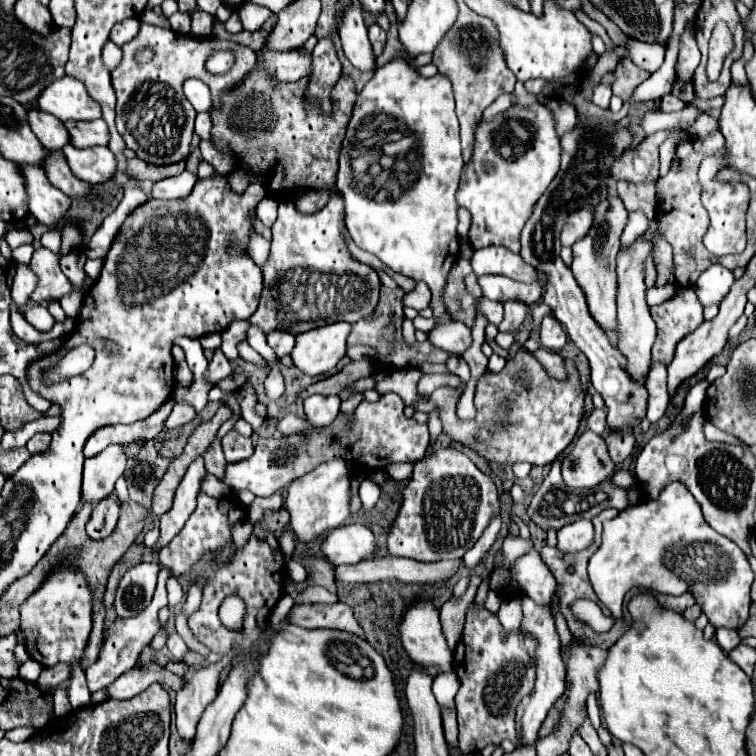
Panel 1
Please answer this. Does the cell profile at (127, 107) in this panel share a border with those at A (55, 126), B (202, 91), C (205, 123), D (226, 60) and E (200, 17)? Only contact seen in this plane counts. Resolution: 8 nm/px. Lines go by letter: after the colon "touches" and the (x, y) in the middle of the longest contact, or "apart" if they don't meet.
A: apart
B: touches (187, 97)
C: touches (194, 122)
D: touches (212, 54)
E: touches (200, 36)

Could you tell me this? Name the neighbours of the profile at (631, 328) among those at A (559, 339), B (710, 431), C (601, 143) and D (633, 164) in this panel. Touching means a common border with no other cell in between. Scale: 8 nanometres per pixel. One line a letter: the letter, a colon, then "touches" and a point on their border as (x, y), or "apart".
A: apart
B: apart
C: touches (626, 365)
D: touches (645, 260)

